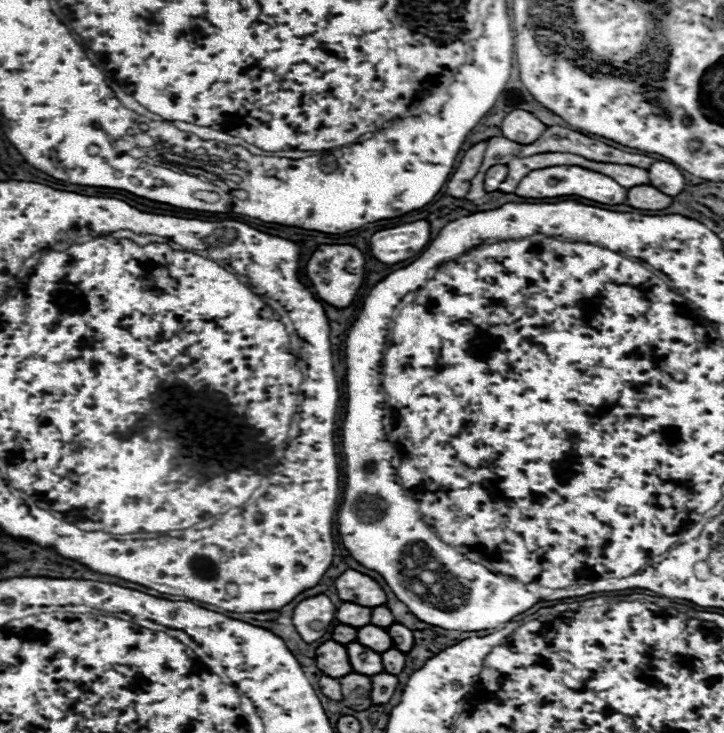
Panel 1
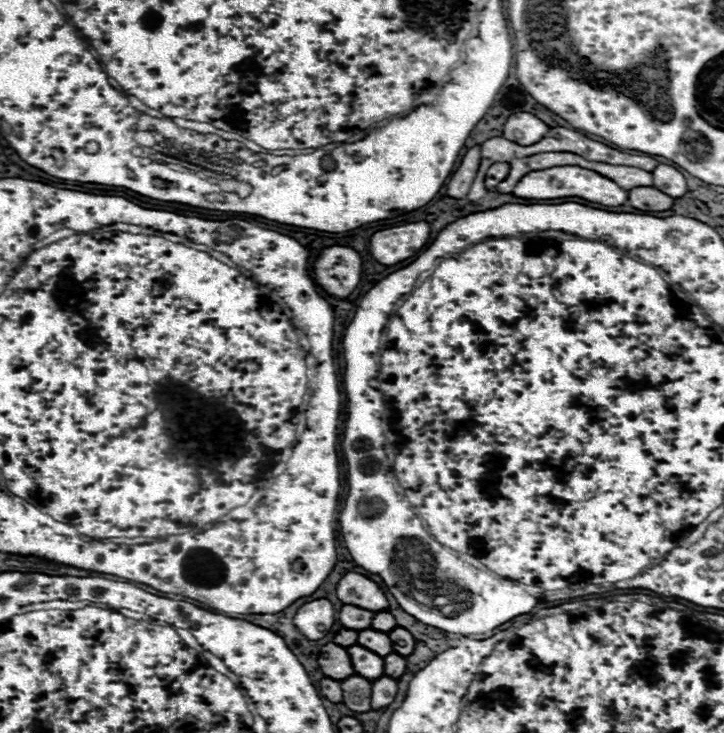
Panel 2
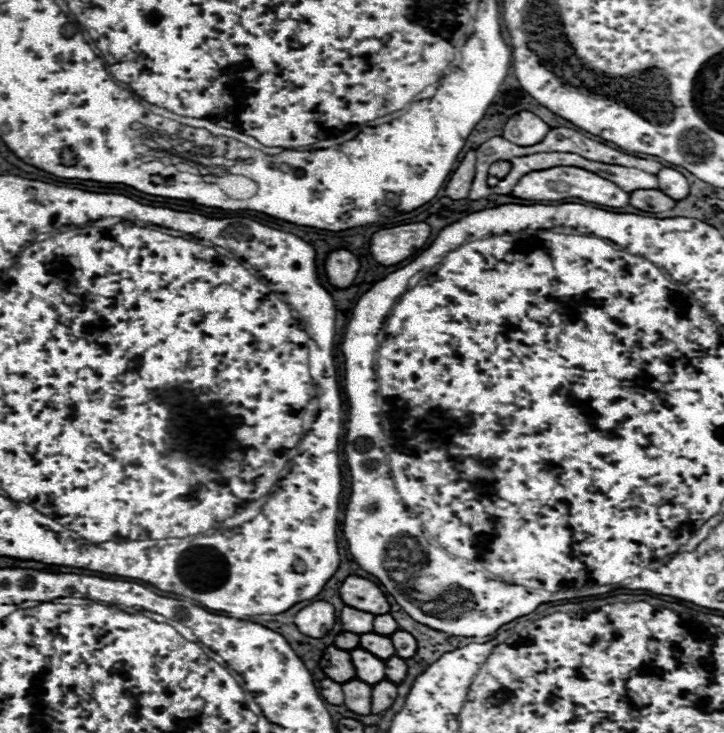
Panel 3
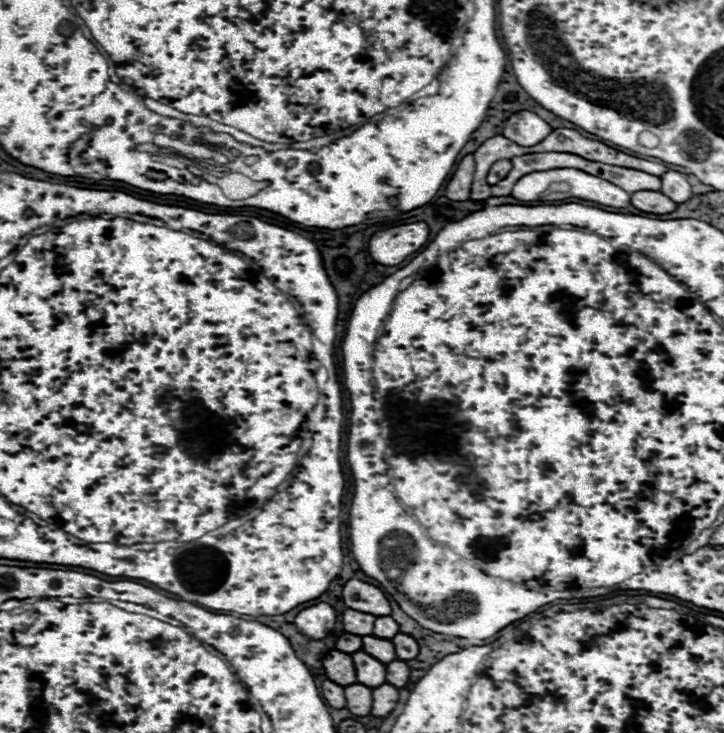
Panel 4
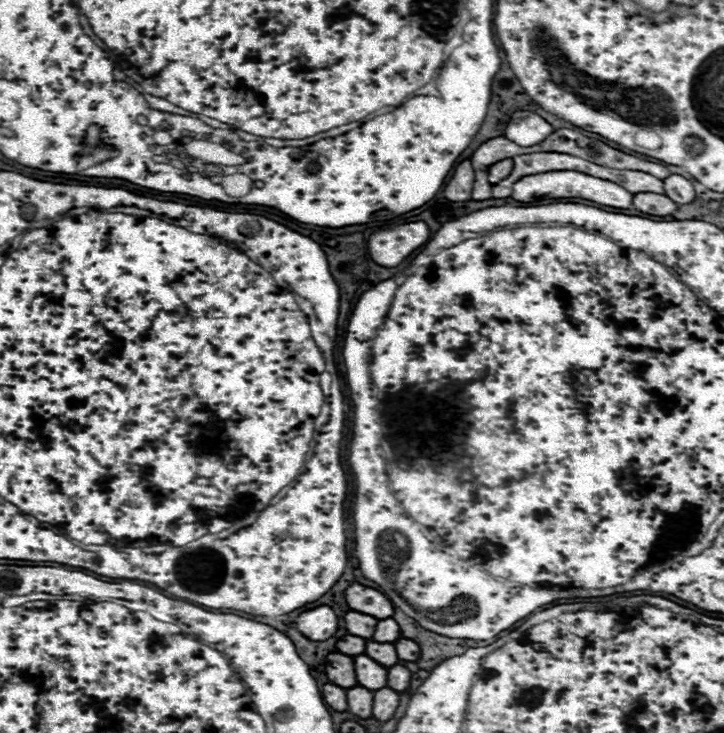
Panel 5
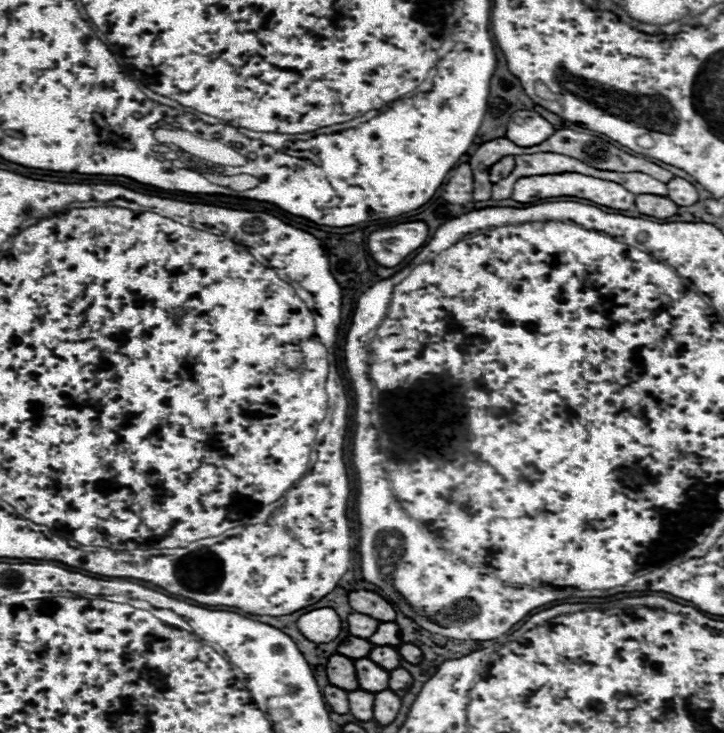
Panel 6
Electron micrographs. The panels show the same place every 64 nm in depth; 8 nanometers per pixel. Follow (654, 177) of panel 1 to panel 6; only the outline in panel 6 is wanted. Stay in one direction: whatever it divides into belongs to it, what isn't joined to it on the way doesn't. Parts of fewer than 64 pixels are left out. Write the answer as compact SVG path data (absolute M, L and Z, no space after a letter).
M674 178L674 180L670 180L668 184L668 198L674 202L674 204L678 204L678 206L692 206L692 204L696 204L698 202L698 192L696 192L696 188L690 184L690 182L686 182L684 178Z

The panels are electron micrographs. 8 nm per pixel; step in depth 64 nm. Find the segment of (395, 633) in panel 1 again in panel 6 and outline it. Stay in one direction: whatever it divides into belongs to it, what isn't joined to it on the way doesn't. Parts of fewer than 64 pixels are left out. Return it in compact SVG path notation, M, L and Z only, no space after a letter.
M402 644L402 646L398 648L398 652L400 652L400 656L402 656L406 662L410 662L410 664L420 664L420 660L422 660L422 652L420 652L420 648L416 648L414 644Z

